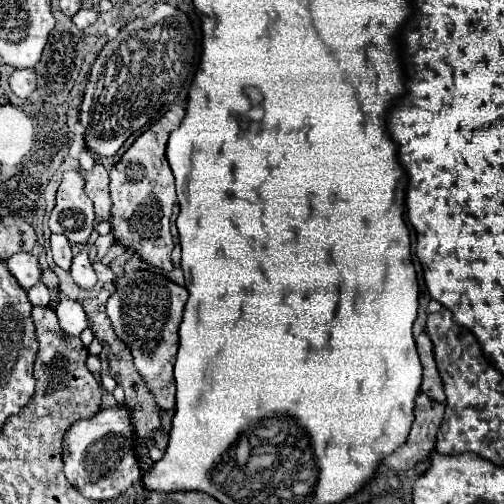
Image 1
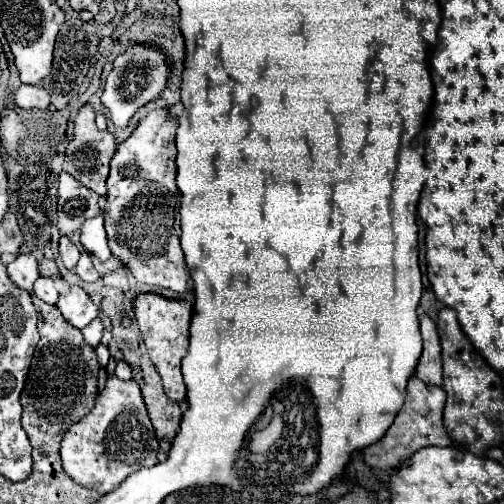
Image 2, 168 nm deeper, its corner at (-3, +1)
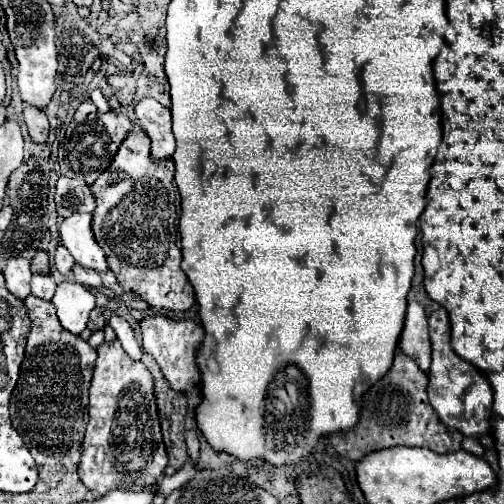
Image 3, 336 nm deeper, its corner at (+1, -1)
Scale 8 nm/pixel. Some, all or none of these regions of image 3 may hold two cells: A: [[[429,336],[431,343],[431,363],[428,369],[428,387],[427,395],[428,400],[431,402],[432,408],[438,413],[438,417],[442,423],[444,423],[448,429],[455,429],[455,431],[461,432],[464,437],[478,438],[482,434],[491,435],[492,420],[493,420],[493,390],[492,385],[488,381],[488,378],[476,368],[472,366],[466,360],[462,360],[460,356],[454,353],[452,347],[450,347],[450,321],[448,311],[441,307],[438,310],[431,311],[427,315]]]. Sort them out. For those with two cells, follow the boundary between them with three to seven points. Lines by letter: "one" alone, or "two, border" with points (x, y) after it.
A: one

